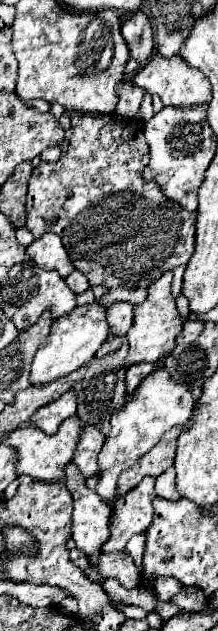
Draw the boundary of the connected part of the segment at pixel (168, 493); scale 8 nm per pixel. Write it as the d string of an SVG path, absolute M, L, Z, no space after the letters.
M172 467L166 469L162 475L158 475L158 477L156 477L156 485L154 485L156 493L158 493L160 497L164 497L164 499L172 499L172 501L174 501L174 499L180 499L178 491L176 491L174 479L176 479L176 473L174 473Z

